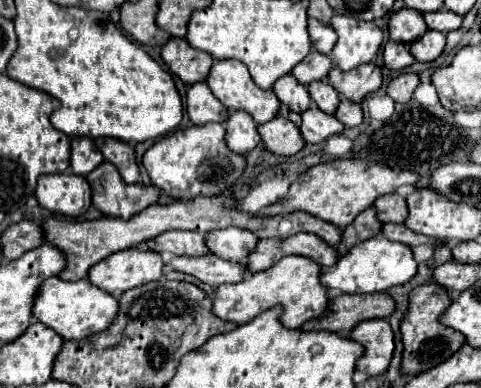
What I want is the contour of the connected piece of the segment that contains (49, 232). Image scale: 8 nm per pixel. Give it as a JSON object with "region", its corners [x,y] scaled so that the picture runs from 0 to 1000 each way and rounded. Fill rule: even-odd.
{"region":[[[470,492],[462,503],[445,503],[445,508],[416,508],[416,513],[403,513],[391,523],[383,523],[383,518],[366,518],[353,528],[324,523],[324,528],[312,528],[308,539],[299,539],[299,549],[279,554],[266,570],[245,564],[245,559],[212,559],[200,570],[141,570],[141,564],[108,559],[108,564],[87,570],[87,585],[91,585],[96,621],[116,637],[129,637],[129,647],[137,657],[137,693],[125,704],[125,714],[137,724],[175,719],[183,709],[187,688],[200,683],[204,673],[220,668],[225,657],[249,647],[249,642],[287,637],[287,631],[312,621],[316,611],[328,611],[333,601],[345,601],[353,590],[395,590],[395,595],[437,601],[437,595],[466,590],[466,585],[503,585],[503,590],[520,590],[541,616],[553,616],[553,611],[586,611],[590,616],[590,611],[615,606],[624,595],[640,595],[640,601],[669,611],[686,631],[699,631],[711,616],[707,585],[699,585],[694,575],[682,575],[674,564],[657,564],[653,554],[615,544],[615,549],[599,549],[599,554],[536,559],[536,554],[499,544],[491,528],[470,528],[474,518],[486,518],[482,492]]]}

